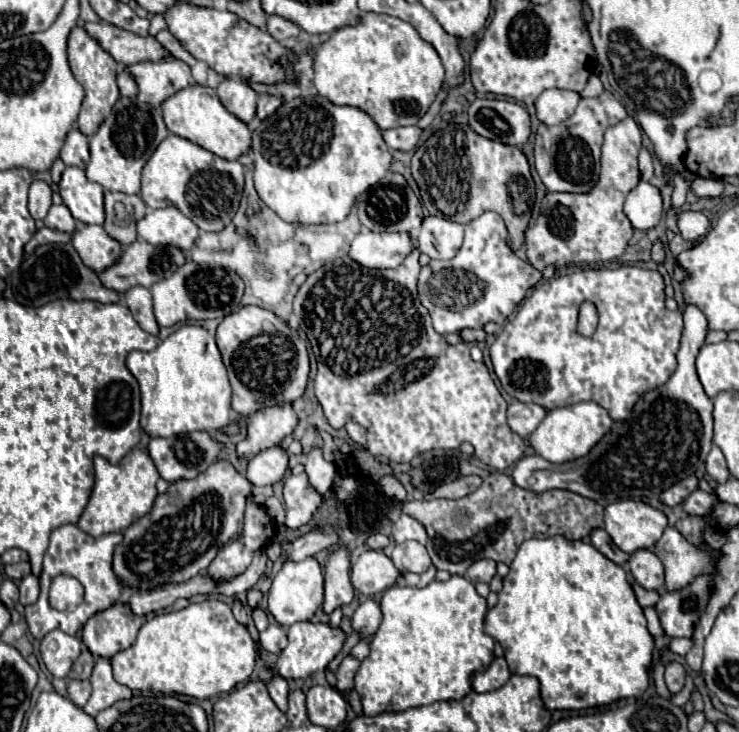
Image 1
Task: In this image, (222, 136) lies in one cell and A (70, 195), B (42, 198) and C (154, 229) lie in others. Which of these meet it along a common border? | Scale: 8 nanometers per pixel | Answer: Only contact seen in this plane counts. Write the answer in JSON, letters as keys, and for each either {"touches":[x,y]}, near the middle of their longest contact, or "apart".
{"A":"apart","B":"apart","C":"apart"}

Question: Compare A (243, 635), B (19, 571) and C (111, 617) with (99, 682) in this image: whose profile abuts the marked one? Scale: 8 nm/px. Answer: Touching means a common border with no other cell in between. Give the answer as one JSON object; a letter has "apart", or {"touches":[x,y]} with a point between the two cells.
{"A":{"touches":[116,679]},"B":"apart","C":{"touches":[103,658]}}

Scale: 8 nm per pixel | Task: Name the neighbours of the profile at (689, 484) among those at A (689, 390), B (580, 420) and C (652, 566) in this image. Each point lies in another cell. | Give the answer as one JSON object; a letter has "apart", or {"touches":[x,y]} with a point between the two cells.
{"A":{"touches":[676,482]},"B":"apart","C":"apart"}

